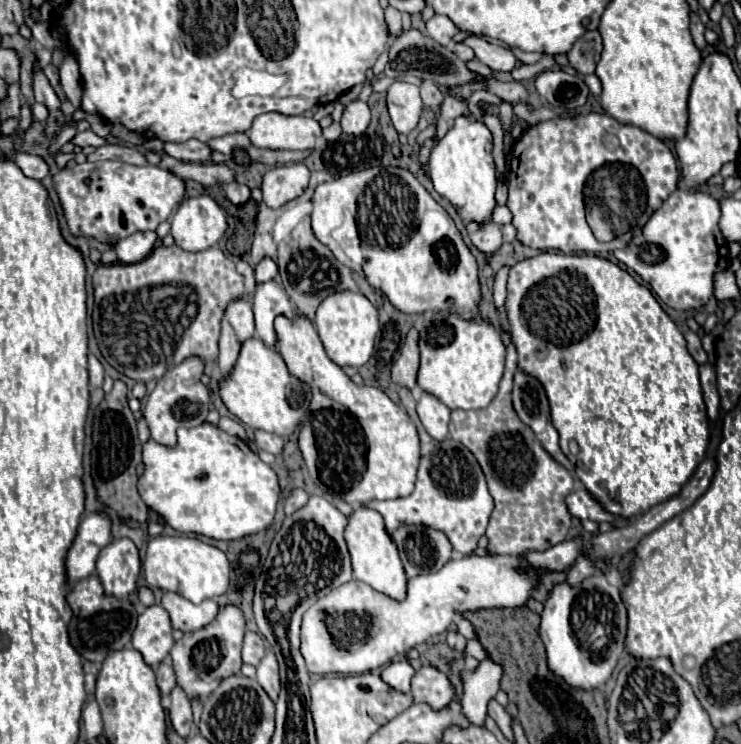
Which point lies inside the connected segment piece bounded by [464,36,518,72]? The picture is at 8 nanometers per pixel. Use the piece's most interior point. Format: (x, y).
(498, 58)

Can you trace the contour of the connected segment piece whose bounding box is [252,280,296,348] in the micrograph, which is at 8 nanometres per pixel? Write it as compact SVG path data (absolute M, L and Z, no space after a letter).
M270 280L270 282L264 282L264 284L256 286L252 306L254 306L258 338L266 346L276 348L278 338L276 338L276 332L274 332L274 320L280 314L286 316L286 318L294 318L296 316L294 314L294 304L286 296L284 288L278 286L274 280Z

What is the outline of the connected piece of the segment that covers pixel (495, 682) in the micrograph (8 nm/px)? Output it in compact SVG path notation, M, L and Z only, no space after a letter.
M486 658L476 670L462 670L460 678L464 686L464 694L460 698L462 710L472 724L482 726L486 718L486 706L500 690L502 666Z

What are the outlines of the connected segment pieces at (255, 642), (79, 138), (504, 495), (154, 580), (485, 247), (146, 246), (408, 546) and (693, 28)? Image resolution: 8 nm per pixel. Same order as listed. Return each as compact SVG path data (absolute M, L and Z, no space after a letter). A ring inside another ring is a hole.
M246 632L246 636L244 636L244 646L242 646L242 660L246 662L246 664L252 664L252 666L256 666L260 660L262 660L262 656L264 656L264 642L262 642L262 638L260 638L260 634L256 634L256 632Z
M91 129L83 132L77 132L75 137L72 139L72 142L74 145L81 148L84 148L88 145L98 148L107 143L105 139L96 135Z
M510 340L500 390L490 406L482 410L452 410L450 418L450 438L462 442L476 456L496 504L486 528L486 536L490 540L488 550L508 556L544 552L546 548L552 548L568 538L572 522L564 506L564 498L574 488L574 476L542 448L532 428L522 424L514 412L512 376L516 366L518 352Z
M156 536L148 542L144 558L144 578L150 588L160 588L164 592L176 592L194 604L206 598L218 598L228 588L230 564L226 554L198 538L188 536Z
M468 224L468 234L472 244L484 254L484 258L490 262L490 258L502 248L502 232L498 224L486 224L486 226L478 226L478 224Z
M136 232L126 240L120 240L114 250L122 264L136 264L142 262L154 248L156 232Z
M404 524L396 528L390 536L398 546L400 560L408 578L440 570L440 530L422 524Z
M696 14L690 16L692 18L692 24L690 24L690 32L692 32L692 38L694 38L694 44L698 50L704 50L706 48L706 40L704 40L704 24L700 22L700 18Z

